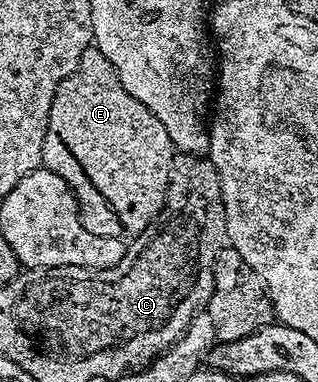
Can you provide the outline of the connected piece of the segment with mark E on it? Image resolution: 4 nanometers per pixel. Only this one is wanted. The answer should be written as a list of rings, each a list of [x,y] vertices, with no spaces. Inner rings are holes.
[[[89,45],[84,50],[78,61],[78,69],[74,69],[74,73],[70,73],[70,77],[66,77],[58,85],[54,101],[50,105],[48,122],[70,152],[74,153],[98,192],[106,197],[125,232],[135,237],[146,230],[164,208],[174,148],[170,141],[170,133],[166,133],[162,121],[158,121],[158,117],[154,117],[150,109],[146,109],[134,97],[130,97],[130,93],[126,93],[114,65],[106,61],[106,53],[102,53],[94,45]]]

